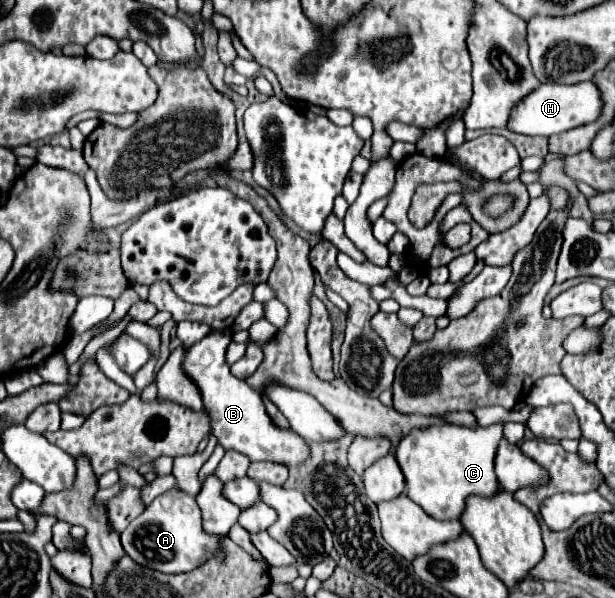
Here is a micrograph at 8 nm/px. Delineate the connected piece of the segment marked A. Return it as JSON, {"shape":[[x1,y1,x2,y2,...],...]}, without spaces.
{"shape":[[171,488,165,494,157,496,143,514,139,514,121,534,123,550,141,566,165,572,179,574,189,572,207,560,215,558,221,548,223,536,209,534,201,526,201,510,195,496,183,492,181,488]]}

